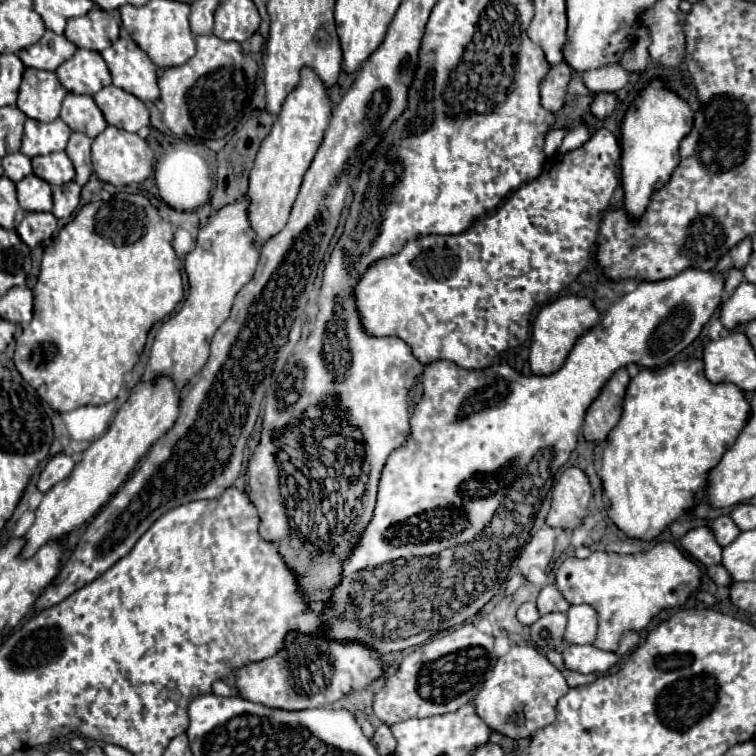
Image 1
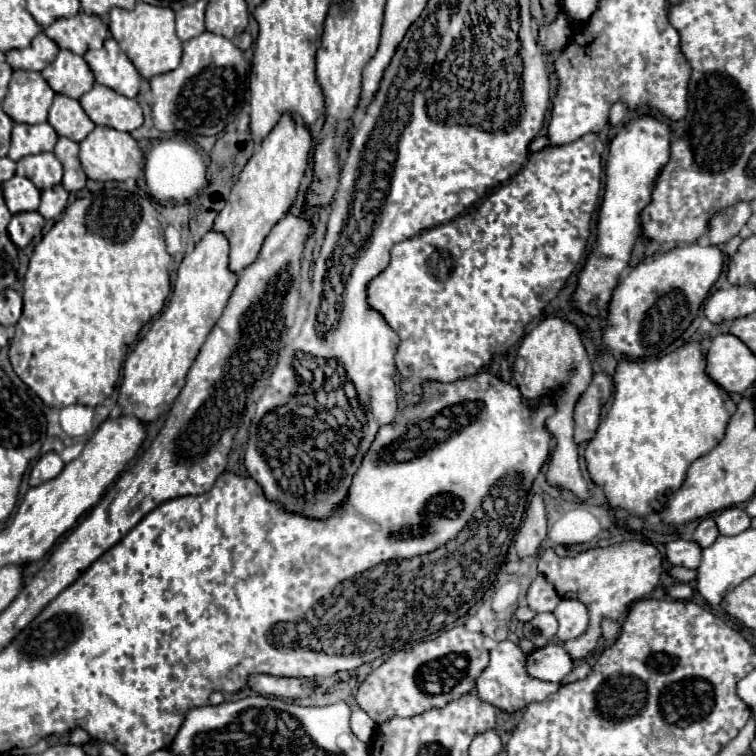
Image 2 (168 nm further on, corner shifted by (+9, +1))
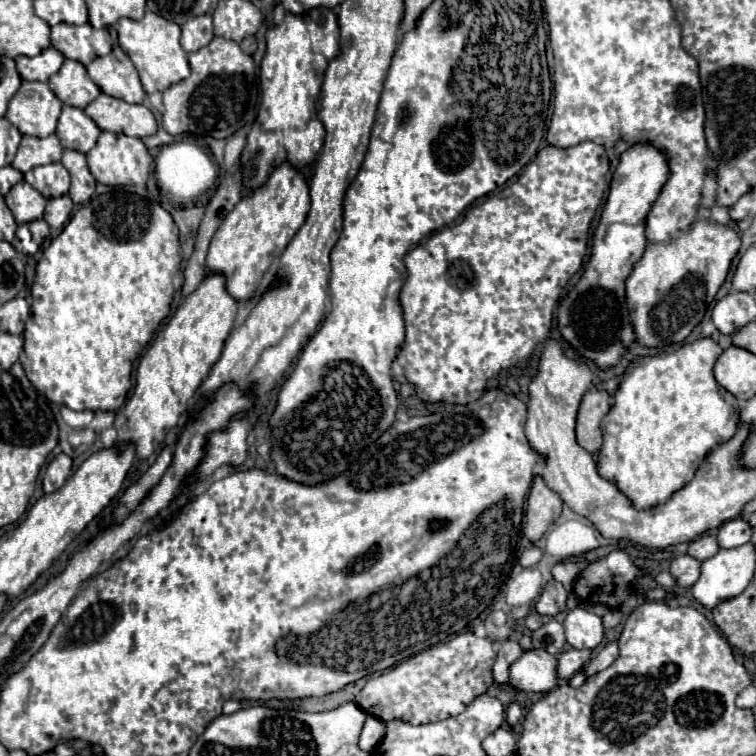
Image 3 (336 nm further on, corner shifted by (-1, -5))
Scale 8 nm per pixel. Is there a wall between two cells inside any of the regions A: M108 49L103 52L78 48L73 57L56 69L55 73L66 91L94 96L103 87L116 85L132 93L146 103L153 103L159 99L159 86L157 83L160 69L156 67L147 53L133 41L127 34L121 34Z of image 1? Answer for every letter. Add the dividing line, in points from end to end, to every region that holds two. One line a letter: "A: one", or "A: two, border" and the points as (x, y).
A: two, border (101, 52), (102, 59), (110, 73), (112, 84)

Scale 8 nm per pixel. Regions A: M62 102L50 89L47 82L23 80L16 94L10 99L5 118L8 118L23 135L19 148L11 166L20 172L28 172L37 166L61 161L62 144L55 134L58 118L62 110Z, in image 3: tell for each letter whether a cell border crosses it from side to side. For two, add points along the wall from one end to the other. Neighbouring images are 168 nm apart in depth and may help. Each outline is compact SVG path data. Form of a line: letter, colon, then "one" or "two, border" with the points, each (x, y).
A: two, border (54, 133), (43, 137), (23, 135)

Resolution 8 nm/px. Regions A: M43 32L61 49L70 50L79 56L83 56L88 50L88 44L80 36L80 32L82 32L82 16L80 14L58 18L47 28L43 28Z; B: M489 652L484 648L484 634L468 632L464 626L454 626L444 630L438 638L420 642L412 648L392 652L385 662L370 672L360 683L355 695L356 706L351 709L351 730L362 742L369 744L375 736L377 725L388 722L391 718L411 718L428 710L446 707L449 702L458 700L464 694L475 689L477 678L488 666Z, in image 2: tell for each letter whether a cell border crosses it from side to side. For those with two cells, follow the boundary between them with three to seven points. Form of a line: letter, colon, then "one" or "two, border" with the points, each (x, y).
A: one
B: two, border (356, 706), (367, 715), (376, 725)

